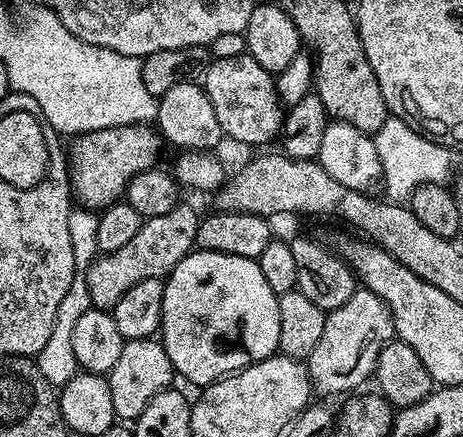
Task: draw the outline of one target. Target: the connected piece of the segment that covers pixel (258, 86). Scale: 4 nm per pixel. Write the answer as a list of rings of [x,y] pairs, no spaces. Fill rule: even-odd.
[[[248,53],[226,59],[213,59],[205,71],[203,86],[219,117],[226,136],[237,143],[269,143],[278,138],[283,122],[283,108],[277,97],[274,76]]]

